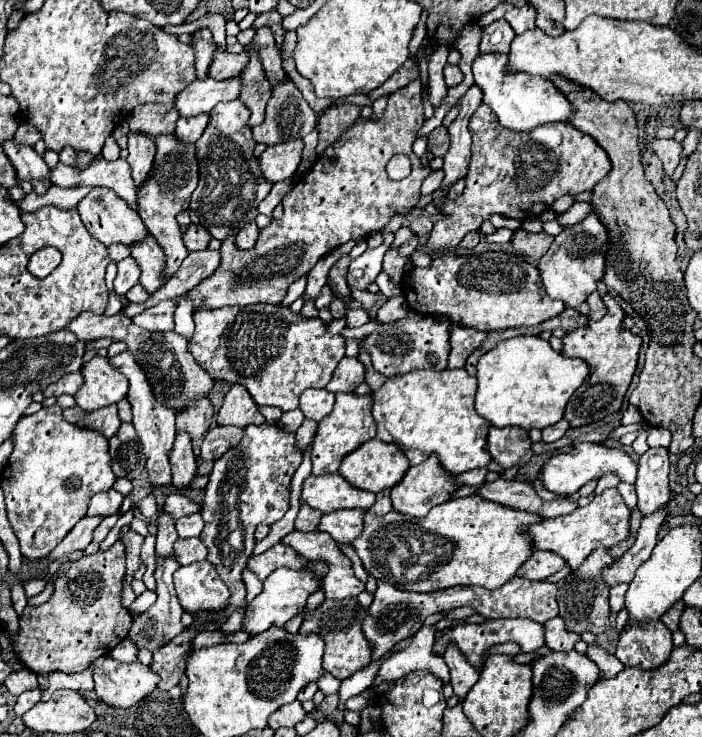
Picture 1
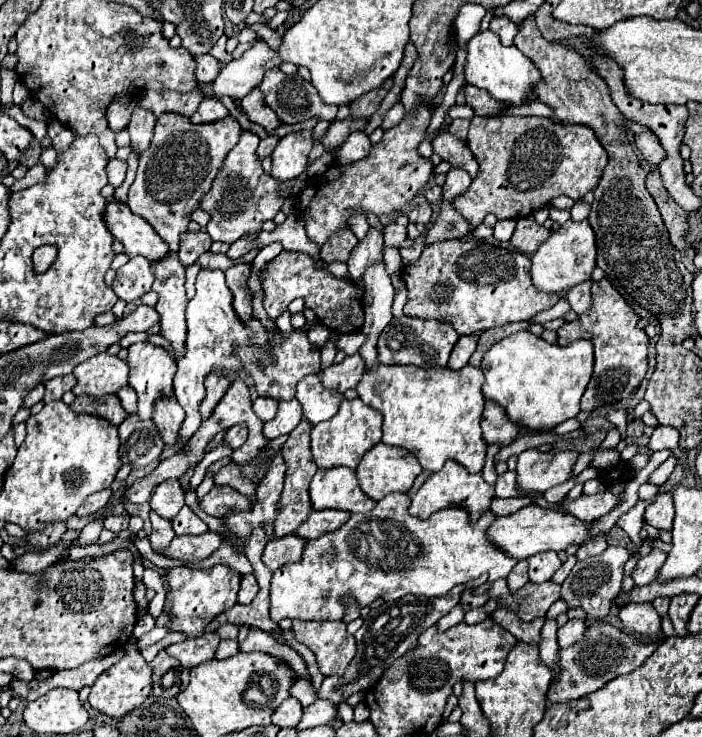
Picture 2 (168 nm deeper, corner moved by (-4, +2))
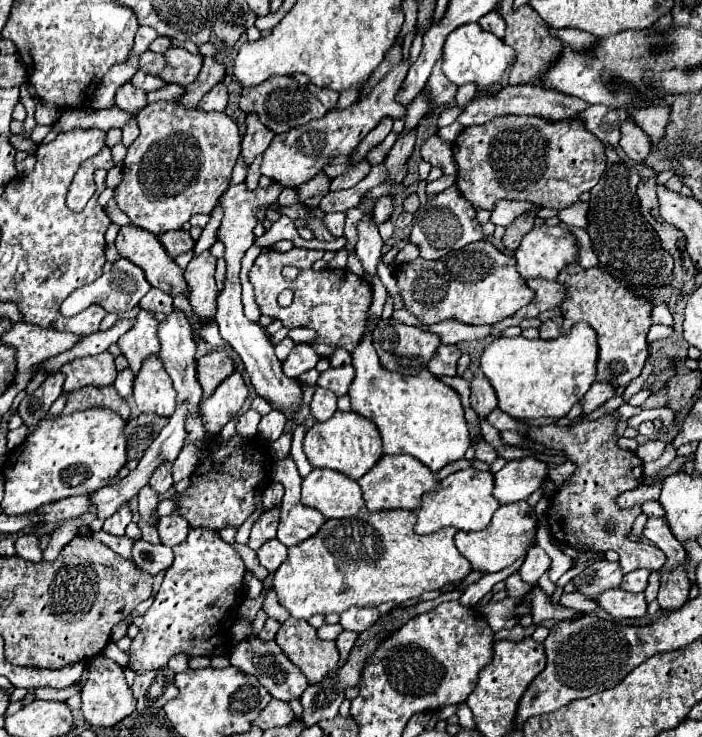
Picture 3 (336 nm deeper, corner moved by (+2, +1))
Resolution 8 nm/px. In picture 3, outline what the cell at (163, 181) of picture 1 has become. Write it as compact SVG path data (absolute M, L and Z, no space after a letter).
M171 101L151 103L135 119L141 133L123 159L123 181L115 189L119 209L153 235L181 229L191 215L211 213L227 189L239 157L237 123L227 113L205 113Z

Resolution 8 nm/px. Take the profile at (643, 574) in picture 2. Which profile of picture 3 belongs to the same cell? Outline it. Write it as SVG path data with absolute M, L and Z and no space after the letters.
M637 569L637 571L631 571L629 575L623 577L623 583L621 583L621 589L629 591L629 593L643 593L645 587L647 587L647 577L649 577L649 569Z

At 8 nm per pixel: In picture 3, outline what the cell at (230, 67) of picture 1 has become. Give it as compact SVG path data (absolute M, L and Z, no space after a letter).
M169 47L165 53L165 69L161 69L159 79L165 83L177 83L177 85L189 85L197 79L201 65L203 65L203 57L201 55L193 55L187 49L181 47Z

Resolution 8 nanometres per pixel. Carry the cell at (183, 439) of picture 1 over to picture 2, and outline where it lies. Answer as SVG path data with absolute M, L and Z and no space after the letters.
M161 398L155 404L155 412L153 412L153 422L159 430L159 436L163 440L165 446L171 444L179 444L179 428L183 424L183 408L179 406L177 400L169 400L169 398Z

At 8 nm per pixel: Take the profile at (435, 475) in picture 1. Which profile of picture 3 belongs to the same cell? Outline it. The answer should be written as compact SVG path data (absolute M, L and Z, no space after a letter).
M469 467L465 471L453 473L441 481L441 487L435 493L423 497L421 509L417 509L415 531L419 535L435 533L441 527L455 527L461 531L481 531L489 525L493 513L499 509L499 501L491 495L493 475L489 471L479 471Z

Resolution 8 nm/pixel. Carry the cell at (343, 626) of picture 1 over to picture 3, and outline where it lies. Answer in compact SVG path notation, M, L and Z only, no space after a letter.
M293 617L287 619L281 625L275 643L281 647L287 659L301 669L309 683L321 681L325 673L337 667L339 653L335 641L321 641L307 621Z

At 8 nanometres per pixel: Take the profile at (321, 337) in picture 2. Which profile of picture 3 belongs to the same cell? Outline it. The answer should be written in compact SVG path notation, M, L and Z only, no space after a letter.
M297 343L293 347L293 351L289 353L287 361L283 363L283 373L287 377L297 379L301 373L313 369L319 361L319 355L315 353L315 349L309 343Z

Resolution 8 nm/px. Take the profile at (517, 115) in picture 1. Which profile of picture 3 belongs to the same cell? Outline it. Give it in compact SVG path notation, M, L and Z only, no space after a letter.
M469 23L469 25L457 27L445 39L441 69L443 69L445 77L455 85L465 85L469 81L475 81L479 87L489 87L495 81L499 81L505 75L505 71L511 69L511 65L515 61L517 61L515 51L509 45L505 45L493 33L483 31L477 23Z

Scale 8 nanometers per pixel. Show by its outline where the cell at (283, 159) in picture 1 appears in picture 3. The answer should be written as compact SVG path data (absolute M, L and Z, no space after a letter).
M401 59L373 89L369 95L359 99L355 105L347 109L331 109L325 117L309 121L309 125L289 129L287 133L275 135L269 149L263 153L261 161L261 175L269 177L271 181L279 183L281 187L297 189L299 185L311 181L315 175L323 171L323 167L337 155L351 155L351 151L359 145L359 141L383 119L383 117L397 117L405 119L407 109L395 103L395 93L401 87L405 73L409 69L409 61Z

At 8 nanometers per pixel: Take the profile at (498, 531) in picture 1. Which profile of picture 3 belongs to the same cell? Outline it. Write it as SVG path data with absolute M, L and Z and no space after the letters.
M361 511L357 517L349 517L345 521L325 521L321 531L303 543L289 547L287 561L277 569L273 579L273 589L279 597L279 603L291 613L295 619L309 619L311 615L329 615L343 613L351 605L381 605L387 601L403 603L419 597L427 591L437 591L445 583L461 581L469 575L469 561L461 557L453 543L453 535L457 529L445 527L435 531L433 535L417 535L413 526L416 514L413 511Z

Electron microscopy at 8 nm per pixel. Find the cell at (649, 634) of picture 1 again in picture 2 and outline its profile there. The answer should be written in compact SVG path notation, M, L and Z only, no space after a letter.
M643 602L643 604L625 604L619 612L619 618L623 622L623 626L627 630L631 630L633 634L639 636L651 636L653 640L661 640L663 632L661 632L661 616L655 612L651 602Z

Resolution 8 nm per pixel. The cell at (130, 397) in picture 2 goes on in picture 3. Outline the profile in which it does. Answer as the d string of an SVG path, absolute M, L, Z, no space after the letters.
M125 369L125 371L117 373L117 377L113 381L113 387L117 389L117 393L123 399L129 399L129 395L133 395L133 387L131 387L133 385L133 379L135 379L135 375L133 375L131 369Z

